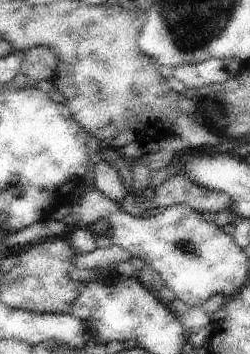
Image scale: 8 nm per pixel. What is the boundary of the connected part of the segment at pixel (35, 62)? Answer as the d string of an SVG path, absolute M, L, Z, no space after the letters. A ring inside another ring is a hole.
M33 46L22 61L21 72L37 83L43 80L51 81L57 62L56 53L50 47Z

